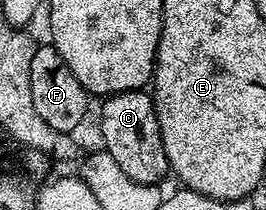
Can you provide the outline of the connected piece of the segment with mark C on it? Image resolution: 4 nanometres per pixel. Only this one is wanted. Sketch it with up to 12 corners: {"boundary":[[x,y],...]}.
{"boundary":[[151,92],[103,98],[103,148],[134,179],[170,170]]}

